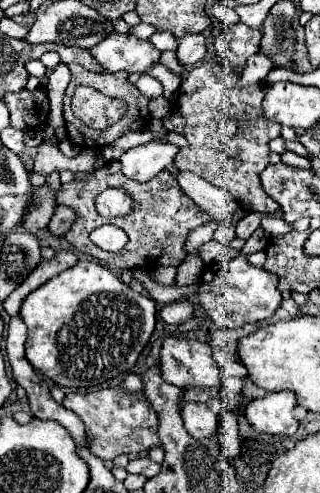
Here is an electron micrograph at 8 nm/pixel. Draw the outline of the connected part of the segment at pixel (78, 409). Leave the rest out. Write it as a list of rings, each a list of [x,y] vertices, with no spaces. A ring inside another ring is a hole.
[[[122,386],[98,390],[98,392],[68,392],[64,406],[74,410],[86,424],[86,436],[90,440],[90,452],[102,460],[114,460],[116,456],[130,452],[138,454],[156,446],[162,446],[158,438],[158,412],[150,408],[144,398],[144,390],[128,392]]]

